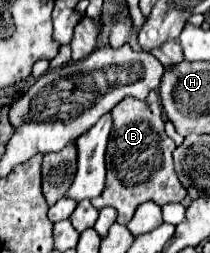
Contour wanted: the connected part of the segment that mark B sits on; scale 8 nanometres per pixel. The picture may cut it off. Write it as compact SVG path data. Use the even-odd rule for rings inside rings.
M151 92L145 100L123 98L113 110L113 136L109 136L109 152L105 154L107 162L107 184L105 190L91 200L91 204L101 210L111 206L119 212L117 222L127 224L135 208L143 202L153 200L163 206L169 202L181 202L187 192L181 186L175 168L173 156L175 142L163 130L163 108L157 92Z

